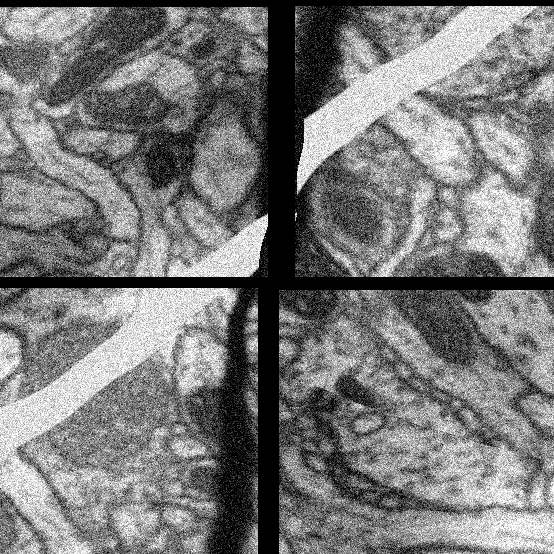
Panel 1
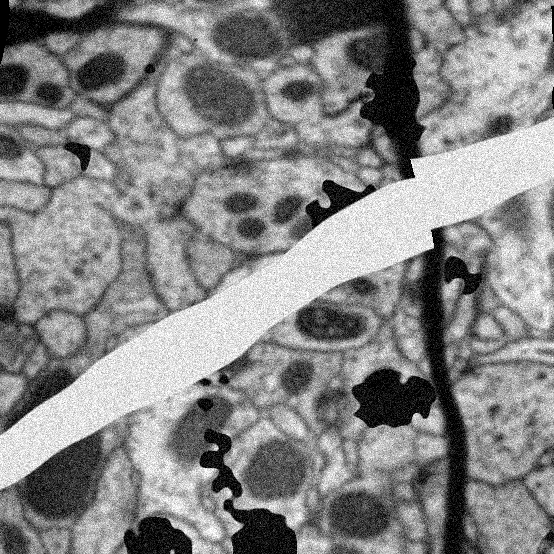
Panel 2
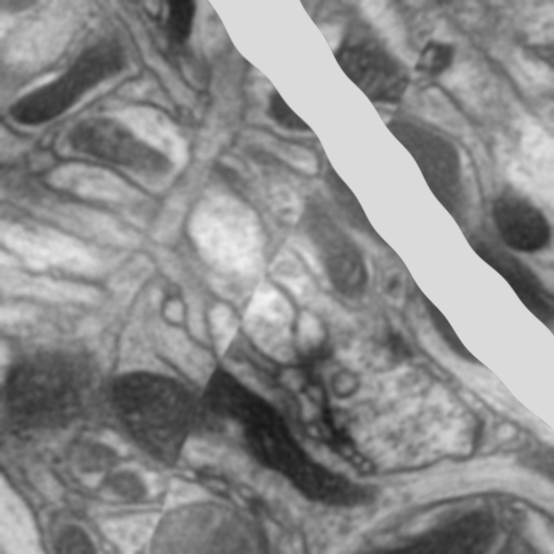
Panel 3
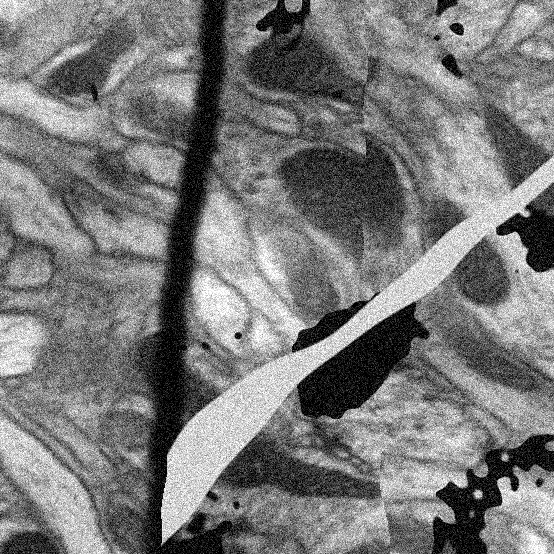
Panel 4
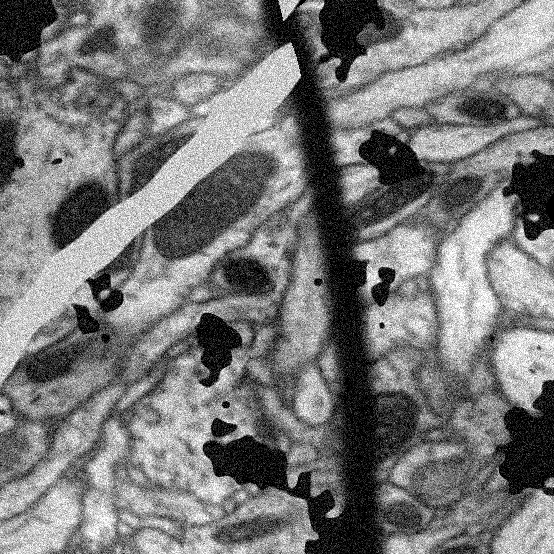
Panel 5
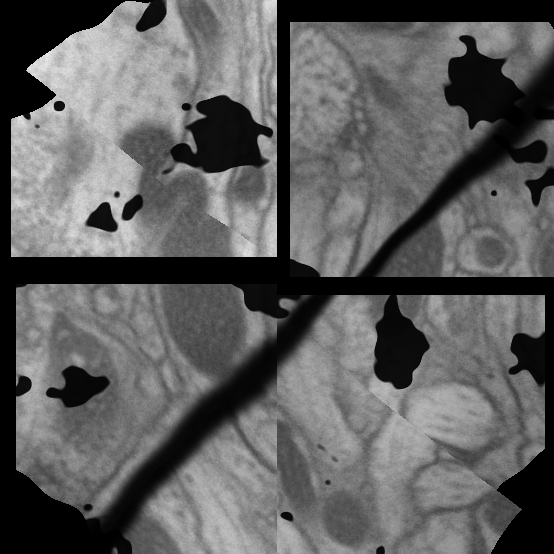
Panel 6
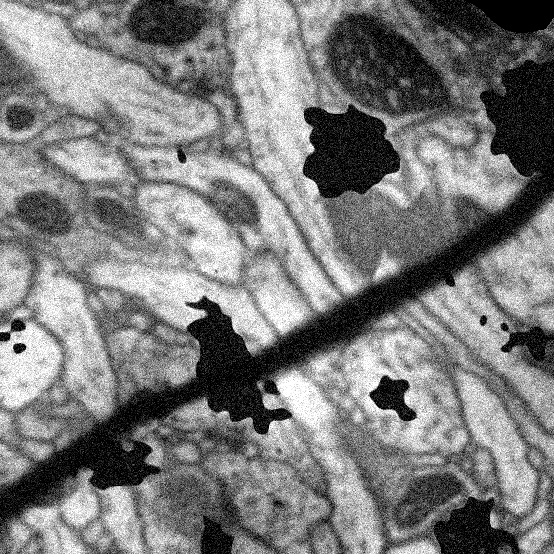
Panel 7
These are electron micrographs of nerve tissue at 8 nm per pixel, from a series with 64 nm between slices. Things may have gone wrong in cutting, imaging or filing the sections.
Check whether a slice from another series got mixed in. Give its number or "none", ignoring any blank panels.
2

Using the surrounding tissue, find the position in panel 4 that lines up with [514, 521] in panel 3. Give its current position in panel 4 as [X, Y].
[514, 543]

